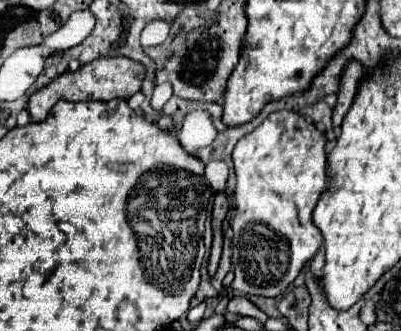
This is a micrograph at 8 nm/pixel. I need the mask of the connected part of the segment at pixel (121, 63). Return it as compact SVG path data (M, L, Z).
M100 57L88 65L82 65L78 71L70 73L62 73L60 77L56 77L48 87L32 93L32 97L28 99L28 113L32 117L34 123L40 123L48 117L48 113L52 111L52 107L64 99L64 101L110 101L110 99L128 99L132 97L136 91L140 91L142 79L144 79L146 71L138 61L132 61L128 57Z

